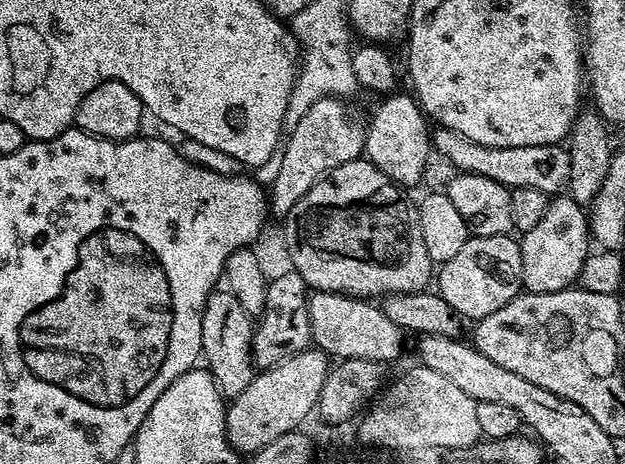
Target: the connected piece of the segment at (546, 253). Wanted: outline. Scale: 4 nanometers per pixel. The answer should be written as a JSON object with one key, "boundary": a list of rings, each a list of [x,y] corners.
{"boundary":[[[569,193],[554,194],[550,198],[543,217],[519,239],[523,257],[521,285],[528,294],[557,292],[572,284],[591,248],[589,224],[586,208]]]}

